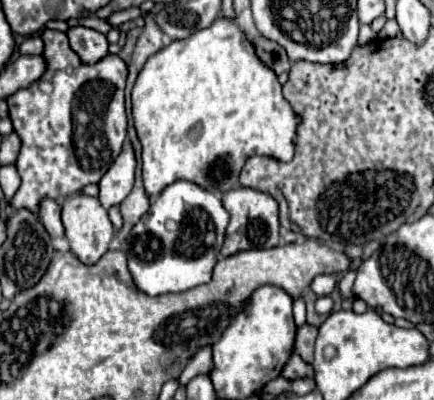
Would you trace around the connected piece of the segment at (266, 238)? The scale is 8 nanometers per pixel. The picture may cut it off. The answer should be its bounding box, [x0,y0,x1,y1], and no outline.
[220,187,280,257]

